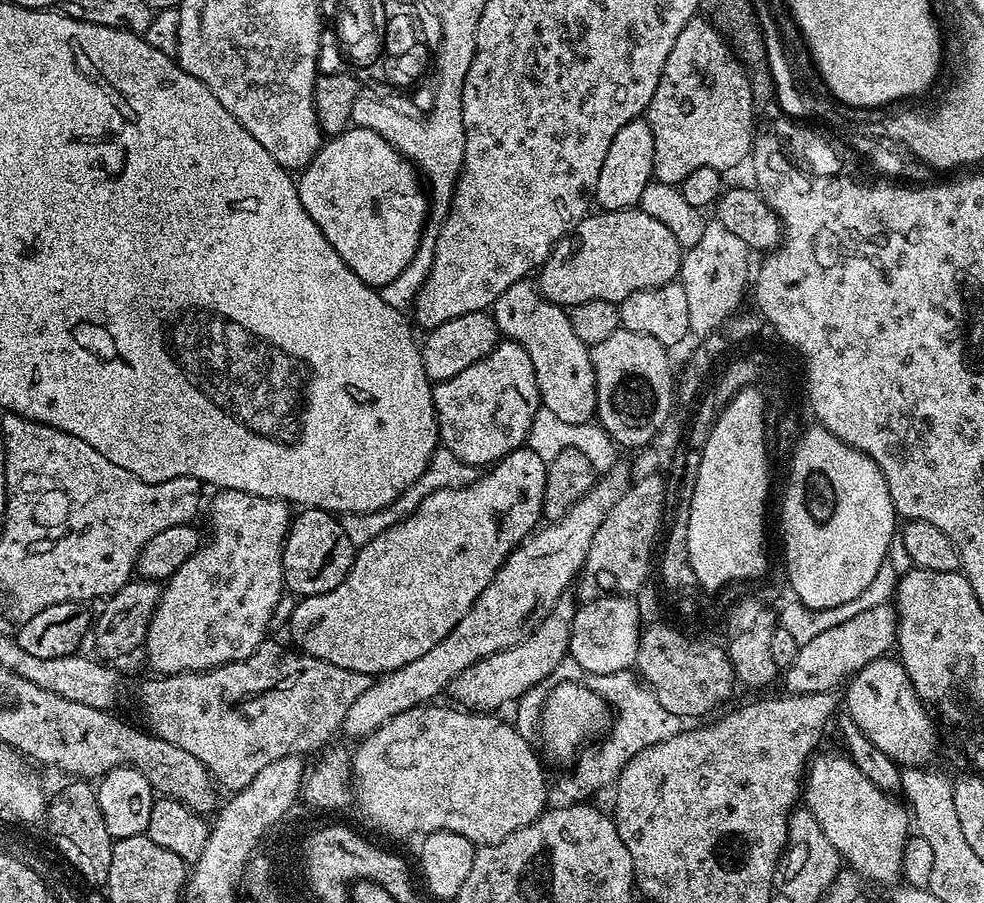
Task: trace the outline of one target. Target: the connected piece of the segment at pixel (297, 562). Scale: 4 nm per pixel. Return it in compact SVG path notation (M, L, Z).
M305 508L297 511L292 525L284 539L282 566L284 567L284 587L297 598L326 594L334 590L346 578L358 548L346 538L339 519L331 512L317 508Z

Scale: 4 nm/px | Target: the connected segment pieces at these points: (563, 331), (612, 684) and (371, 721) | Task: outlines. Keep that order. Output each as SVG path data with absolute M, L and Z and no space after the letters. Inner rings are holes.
M525 278L505 289L492 303L490 315L501 337L518 342L526 354L530 354L542 407L550 410L550 414L556 415L561 422L589 423L596 412L598 368L589 345L574 334L567 311L546 299L539 287L531 279Z
M565 658L557 666L554 676L557 681L581 679L588 689L594 690L602 699L607 701L612 711L610 730L606 739L594 750L592 746L585 747L573 761L572 772L568 772L560 781L555 781L554 788L564 795L568 802L588 802L595 792L604 787L615 785L617 776L626 766L626 762L640 753L648 745L657 745L669 738L674 738L683 731L684 720L676 714L666 710L658 698L649 691L644 682L633 671L614 671L613 674L590 675L584 673L571 658Z
M613 471L595 481L588 493L564 516L537 529L504 560L486 590L478 596L474 606L470 606L466 618L462 618L462 622L458 622L458 626L454 626L438 646L426 650L422 658L414 658L414 662L406 662L406 666L398 670L375 677L368 688L354 698L353 705L344 715L342 731L355 738L369 736L390 718L435 701L439 697L436 695L443 693L448 683L462 674L462 670L523 641L553 608L557 598L571 587L570 582L577 579L595 531L614 508L627 484L624 473Z

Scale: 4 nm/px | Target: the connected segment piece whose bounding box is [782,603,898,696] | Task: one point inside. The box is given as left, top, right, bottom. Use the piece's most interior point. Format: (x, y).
(835, 656)

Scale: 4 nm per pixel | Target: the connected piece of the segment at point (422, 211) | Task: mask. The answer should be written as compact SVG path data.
M348 126L339 136L325 139L319 154L299 173L296 180L298 198L306 206L306 214L314 218L314 226L326 234L326 242L338 250L338 258L372 288L384 288L414 258L420 245L420 237L426 231L424 219L430 216L430 200L422 187L422 176L415 164L403 156L390 142L369 128Z

